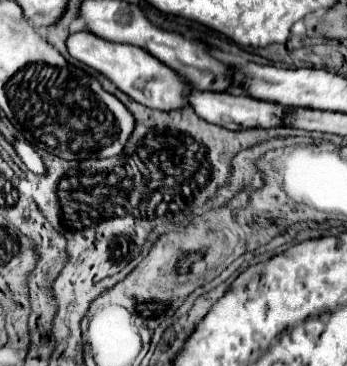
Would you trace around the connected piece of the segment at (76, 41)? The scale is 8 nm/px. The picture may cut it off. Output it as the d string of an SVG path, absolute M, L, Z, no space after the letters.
M79 31L79 33L69 35L67 51L73 59L99 71L111 83L115 83L117 89L125 91L129 97L133 97L139 103L145 103L147 107L171 111L171 107L187 105L183 79L179 79L179 75L175 75L175 71L171 71L169 67L163 67L163 63L159 63L153 55L147 55L147 51L139 51L139 47L111 43L111 41L91 35L89 31Z

